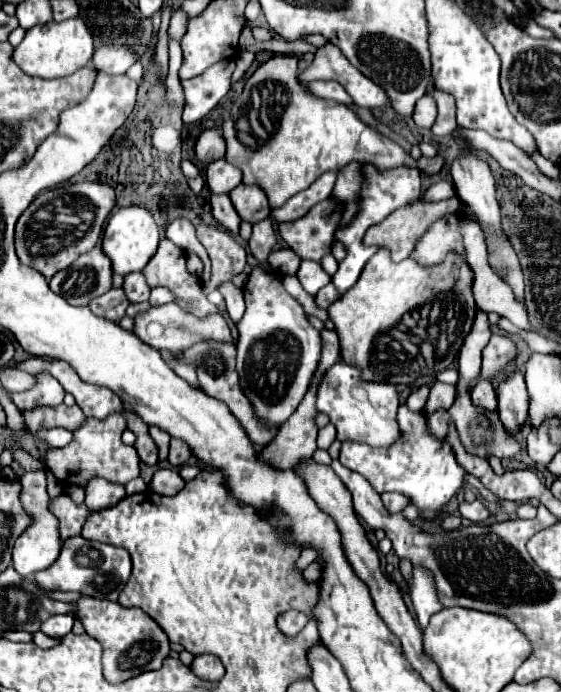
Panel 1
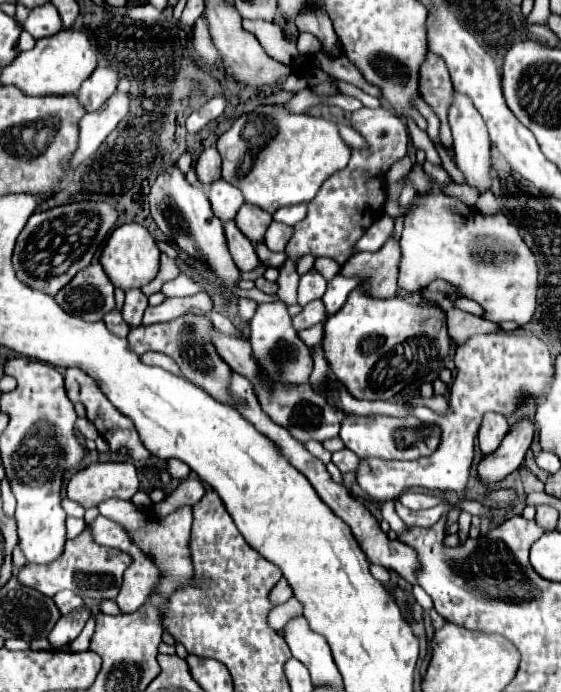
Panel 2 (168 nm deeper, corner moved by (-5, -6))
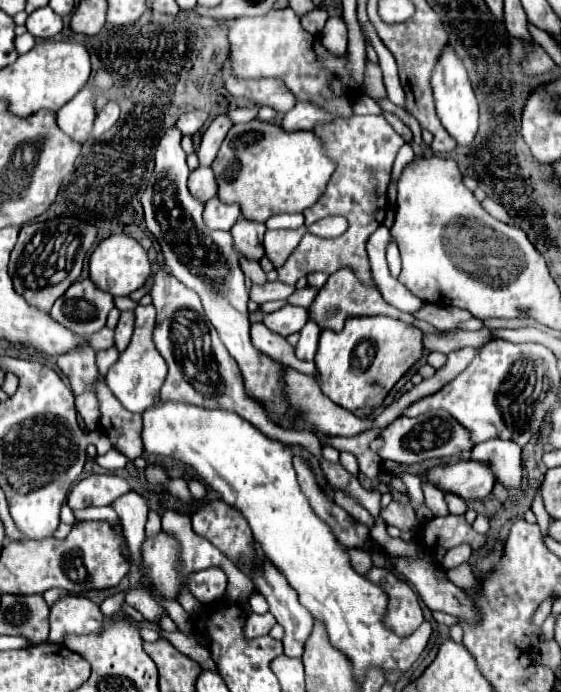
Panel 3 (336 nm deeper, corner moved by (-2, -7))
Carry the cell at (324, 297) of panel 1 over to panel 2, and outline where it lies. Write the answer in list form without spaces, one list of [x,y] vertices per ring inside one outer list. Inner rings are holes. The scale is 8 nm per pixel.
[[[316,299],[316,301],[308,303],[308,305],[302,309],[302,313],[296,315],[292,321],[294,321],[294,327],[296,327],[298,331],[302,331],[302,329],[308,329],[308,327],[312,327],[312,325],[316,325],[316,323],[322,323],[324,319],[326,319],[324,301]]]

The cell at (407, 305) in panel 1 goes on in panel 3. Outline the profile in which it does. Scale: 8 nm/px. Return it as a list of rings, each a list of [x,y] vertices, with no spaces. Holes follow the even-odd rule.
[[[355,316],[347,318],[345,328],[337,334],[323,330],[315,354],[319,386],[335,404],[367,418],[379,408],[393,384],[421,358],[421,332],[389,316]]]

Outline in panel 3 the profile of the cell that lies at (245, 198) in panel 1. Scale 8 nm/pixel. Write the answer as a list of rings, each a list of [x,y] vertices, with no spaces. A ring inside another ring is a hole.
[[[239,220],[231,228],[235,250],[243,258],[255,260],[255,262],[259,262],[265,256],[265,250],[263,250],[263,234],[265,234],[265,224],[251,222],[251,220]]]

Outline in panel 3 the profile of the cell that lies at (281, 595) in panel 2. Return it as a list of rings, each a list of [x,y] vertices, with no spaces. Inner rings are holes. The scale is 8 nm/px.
[[[255,590],[253,592],[253,596],[249,598],[249,604],[251,604],[251,610],[253,612],[257,612],[257,614],[263,614],[263,612],[267,612],[269,610],[269,606],[267,606],[267,600]]]

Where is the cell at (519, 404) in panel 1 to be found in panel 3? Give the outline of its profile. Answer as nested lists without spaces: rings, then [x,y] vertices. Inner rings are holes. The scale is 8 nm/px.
[[[471,460],[439,464],[425,472],[425,480],[441,492],[453,492],[463,500],[483,500],[495,486],[491,468]]]

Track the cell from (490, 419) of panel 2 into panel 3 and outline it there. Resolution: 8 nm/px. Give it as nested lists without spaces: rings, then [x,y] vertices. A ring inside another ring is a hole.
[[[487,440],[471,450],[471,460],[487,462],[495,470],[497,482],[515,490],[521,484],[521,448],[507,440]]]

